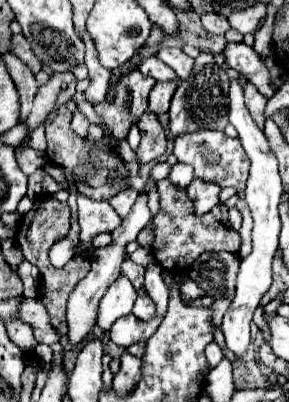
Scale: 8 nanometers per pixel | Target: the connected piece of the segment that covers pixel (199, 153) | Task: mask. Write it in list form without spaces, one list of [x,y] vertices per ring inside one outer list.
[[[199,131],[185,133],[177,137],[173,143],[173,153],[181,163],[189,163],[195,167],[195,177],[217,183],[219,187],[235,187],[239,193],[245,189],[245,181],[249,175],[249,157],[241,147],[239,139],[227,137],[223,131]]]

